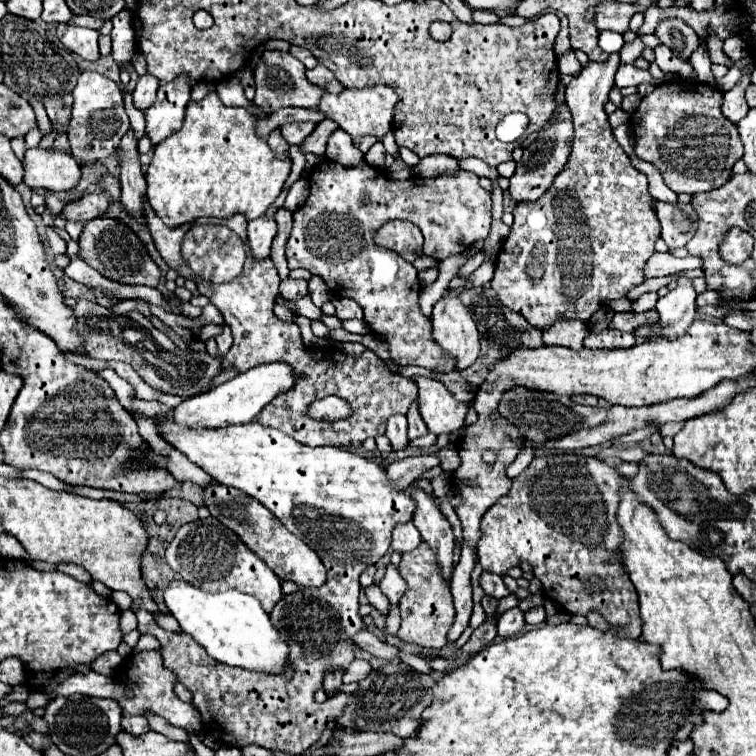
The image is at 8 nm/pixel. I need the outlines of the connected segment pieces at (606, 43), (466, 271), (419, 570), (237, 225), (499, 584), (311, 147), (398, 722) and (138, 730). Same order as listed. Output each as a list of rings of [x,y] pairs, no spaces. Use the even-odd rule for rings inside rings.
[[[600,31],[600,47],[608,49],[608,54],[618,53],[622,49],[624,41],[620,33],[614,31]]]
[[[478,253],[476,257],[468,259],[468,261],[462,265],[462,271],[458,273],[458,277],[468,277],[470,273],[474,273],[474,271],[482,265],[482,261],[484,261],[484,253]]]
[[[420,543],[418,549],[402,555],[398,571],[400,571],[402,579],[408,583],[408,591],[404,593],[404,597],[400,601],[402,625],[400,625],[398,637],[402,641],[416,643],[426,649],[444,647],[450,625],[454,623],[454,605],[452,605],[450,589],[440,575],[440,567],[436,563],[434,551],[426,543]]]
[[[234,215],[230,219],[212,219],[210,223],[220,223],[220,225],[226,225],[226,227],[232,227],[234,231],[238,231],[240,237],[246,239],[244,231],[246,231],[246,217],[244,215]]]
[[[484,571],[484,573],[480,575],[480,587],[484,589],[486,595],[498,597],[498,599],[510,595],[510,591],[506,589],[502,577],[500,577],[500,575],[494,575],[494,573],[490,573],[490,571]]]
[[[324,119],[322,123],[318,123],[316,129],[314,129],[314,133],[312,133],[310,137],[306,137],[306,141],[302,141],[302,145],[300,145],[302,153],[324,155],[324,151],[326,151],[326,141],[328,141],[328,137],[330,137],[330,133],[332,133],[334,129],[338,129],[338,125],[336,125],[334,121],[330,121],[330,119]]]
[[[390,661],[378,669],[372,669],[366,679],[358,683],[354,697],[348,701],[344,713],[336,719],[336,725],[342,729],[350,729],[350,725],[358,725],[360,731],[376,731],[376,733],[394,733],[402,739],[416,733],[420,727],[422,711],[432,703],[434,679],[430,675],[416,673],[406,663]]]
[[[122,717],[122,731],[128,731],[134,737],[146,733],[148,729],[150,727],[148,727],[146,717]]]

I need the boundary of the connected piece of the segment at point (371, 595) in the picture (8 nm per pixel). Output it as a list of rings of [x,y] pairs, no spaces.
[[[370,585],[370,587],[366,587],[364,589],[364,593],[366,593],[366,597],[368,597],[368,601],[370,601],[370,605],[372,607],[376,607],[382,615],[386,613],[386,609],[388,609],[388,601],[386,601],[386,597],[384,597],[384,593],[376,587],[376,585]]]

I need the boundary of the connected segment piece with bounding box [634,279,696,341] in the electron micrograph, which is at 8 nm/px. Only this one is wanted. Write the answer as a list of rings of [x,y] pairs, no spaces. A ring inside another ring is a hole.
[[[678,279],[678,287],[672,289],[666,297],[658,299],[658,313],[660,313],[660,333],[652,333],[648,327],[640,327],[634,331],[638,341],[646,341],[652,335],[658,337],[682,337],[688,325],[696,319],[696,291],[692,289],[690,279]]]

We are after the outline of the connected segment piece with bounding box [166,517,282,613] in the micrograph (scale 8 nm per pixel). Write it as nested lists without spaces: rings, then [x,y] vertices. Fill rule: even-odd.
[[[214,517],[182,525],[174,541],[166,549],[166,561],[184,581],[198,589],[208,589],[208,593],[238,589],[242,593],[258,597],[266,613],[270,613],[282,599],[280,579],[272,573],[272,569],[268,569],[268,565],[262,563],[256,553],[252,553],[238,539],[238,535],[234,535],[234,531],[220,525]]]

